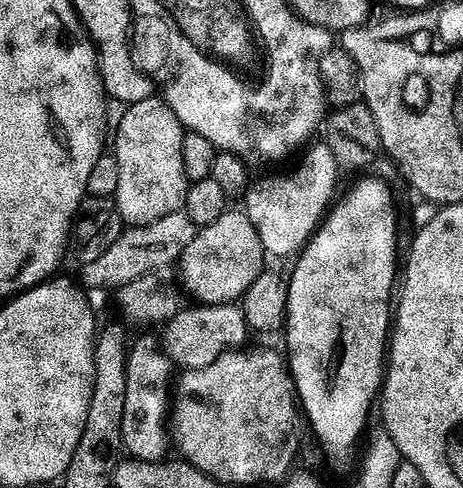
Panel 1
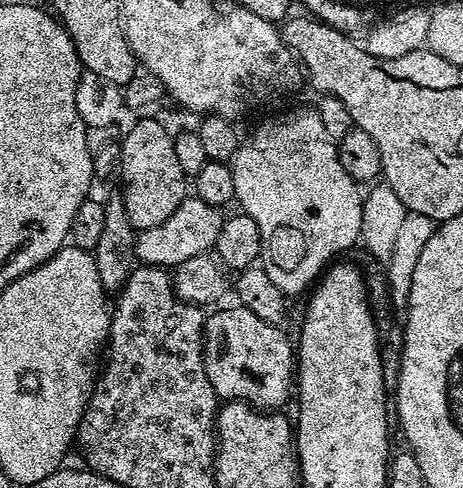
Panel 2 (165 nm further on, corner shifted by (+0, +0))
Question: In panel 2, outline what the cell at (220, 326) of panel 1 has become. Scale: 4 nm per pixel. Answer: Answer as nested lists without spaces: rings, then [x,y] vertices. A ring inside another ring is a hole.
[[[239,306],[221,307],[204,321],[204,365],[206,378],[210,378],[210,386],[214,386],[217,397],[221,401],[242,400],[261,410],[280,410],[287,402],[288,395],[294,392],[294,344],[288,341],[283,327],[262,322],[250,310]]]

